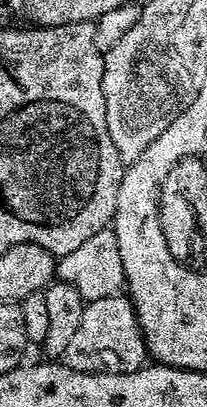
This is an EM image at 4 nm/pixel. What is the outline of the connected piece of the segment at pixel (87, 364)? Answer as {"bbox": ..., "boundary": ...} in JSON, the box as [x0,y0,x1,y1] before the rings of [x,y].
{"bbox":[62,295,148,373],"boundary":[[[116,295],[86,302],[81,324],[73,339],[69,339],[69,347],[63,353],[62,360],[73,371],[86,373],[132,373],[148,364],[147,344],[130,297]]]}

